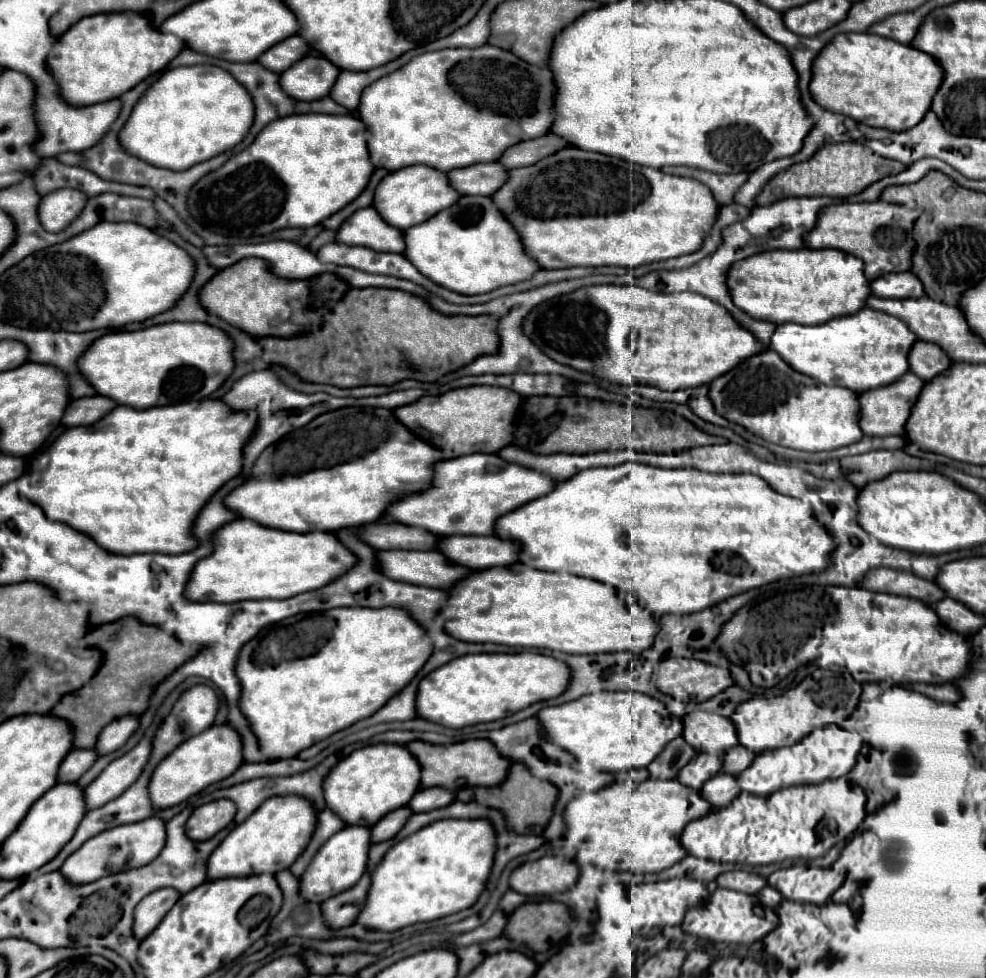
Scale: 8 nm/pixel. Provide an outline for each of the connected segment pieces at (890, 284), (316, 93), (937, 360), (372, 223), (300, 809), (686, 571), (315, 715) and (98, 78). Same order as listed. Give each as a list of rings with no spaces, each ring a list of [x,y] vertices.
[[[911,272],[879,276],[871,282],[871,294],[877,298],[919,298],[923,296],[923,284]]]
[[[309,54],[279,74],[279,84],[283,92],[295,100],[319,100],[329,94],[337,74],[339,68],[331,62]]]
[[[917,340],[911,346],[911,350],[907,354],[907,360],[909,360],[909,370],[915,376],[919,376],[921,380],[935,378],[937,372],[947,370],[949,364],[951,364],[947,354],[937,344],[921,342],[921,340]]]
[[[361,208],[337,230],[339,244],[365,244],[375,252],[403,252],[403,232],[385,224],[375,208]]]
[[[275,796],[265,800],[243,824],[235,826],[207,860],[207,880],[247,878],[287,870],[307,846],[315,826],[315,810],[301,796]]]
[[[625,462],[621,466],[613,468],[591,468],[585,472],[579,472],[577,476],[557,482],[555,488],[533,500],[525,506],[505,514],[499,518],[493,526],[493,534],[503,540],[515,540],[521,544],[519,558],[523,564],[533,566],[537,570],[547,572],[571,572],[575,576],[591,578],[597,582],[603,582],[619,592],[621,598],[627,598],[629,594],[637,598],[637,604],[649,610],[653,616],[663,614],[689,614],[697,612],[701,608],[709,608],[709,604],[717,604],[729,596],[735,596],[739,592],[781,580],[791,576],[801,576],[807,572],[819,572],[829,564],[829,550],[833,548],[831,536],[825,532],[819,520],[813,518],[813,510],[805,506],[803,502],[783,496],[775,492],[763,478],[753,474],[709,474],[709,472],[697,472],[697,470],[665,470],[665,468],[653,468],[639,462]]]
[[[333,608],[297,614],[263,628],[249,640],[235,662],[241,684],[241,714],[249,720],[261,752],[269,760],[295,758],[301,750],[375,714],[393,694],[407,686],[427,662],[431,642],[423,628],[399,608]]]
[[[131,12],[97,14],[97,16],[81,18],[73,28],[69,28],[69,32],[57,38],[53,52],[47,58],[47,68],[55,78],[55,84],[63,100],[69,100],[69,104],[77,104],[77,106],[89,106],[97,102],[107,102],[111,98],[119,98],[121,94],[137,86],[143,78],[161,72],[181,50],[183,50],[183,42],[177,36],[157,32],[155,28],[151,28],[149,20],[141,14],[131,14]]]

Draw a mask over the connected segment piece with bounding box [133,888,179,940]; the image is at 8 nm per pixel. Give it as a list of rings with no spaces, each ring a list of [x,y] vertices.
[[[161,888],[145,896],[135,908],[133,936],[137,936],[137,940],[149,936],[177,900],[179,900],[179,892],[175,892],[173,888]]]

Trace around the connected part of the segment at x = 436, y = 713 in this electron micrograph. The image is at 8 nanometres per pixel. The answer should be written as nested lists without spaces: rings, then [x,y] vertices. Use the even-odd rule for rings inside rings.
[[[469,654],[427,674],[417,688],[417,716],[445,728],[463,728],[479,722],[493,722],[519,712],[533,702],[549,700],[565,692],[569,668],[549,656],[521,654]]]

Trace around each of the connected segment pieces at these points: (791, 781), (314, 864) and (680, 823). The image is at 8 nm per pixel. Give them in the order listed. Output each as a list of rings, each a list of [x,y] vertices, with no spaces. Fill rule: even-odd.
[[[839,726],[819,728],[813,730],[809,736],[805,736],[805,740],[789,748],[777,748],[777,750],[757,754],[753,764],[745,768],[741,774],[737,774],[737,782],[741,790],[751,794],[763,794],[763,796],[787,786],[819,784],[829,778],[839,778],[839,772],[847,774],[855,764],[859,748],[861,748],[861,736],[857,732],[847,732]]]
[[[345,826],[341,832],[333,834],[313,856],[309,868],[299,878],[299,892],[309,902],[325,902],[329,896],[337,896],[345,888],[357,884],[363,876],[367,866],[367,852],[369,852],[369,828],[363,826]]]
[[[633,780],[615,782],[597,792],[583,794],[581,800],[571,800],[565,806],[565,840],[573,840],[579,832],[577,844],[577,864],[579,866],[597,866],[613,872],[633,872],[633,874],[653,874],[661,872],[681,858],[685,858],[685,850],[679,844],[679,834],[683,828],[711,810],[711,804],[701,798],[701,794],[693,788],[679,784],[677,780],[645,780],[635,784]]]

